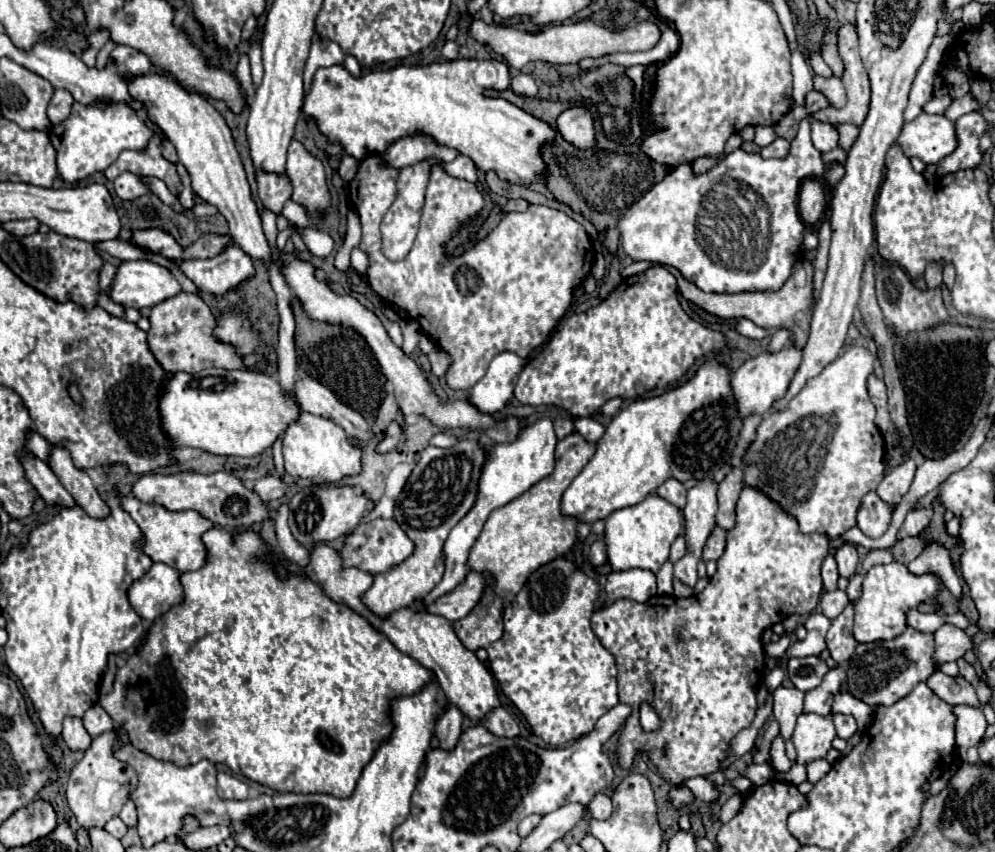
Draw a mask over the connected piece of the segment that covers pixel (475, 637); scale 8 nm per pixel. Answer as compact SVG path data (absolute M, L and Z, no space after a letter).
M478 601L478 605L466 615L464 619L458 619L452 623L458 639L470 649L476 651L480 647L488 647L494 641L502 637L502 627L500 627L500 615L496 609L488 609L484 601Z

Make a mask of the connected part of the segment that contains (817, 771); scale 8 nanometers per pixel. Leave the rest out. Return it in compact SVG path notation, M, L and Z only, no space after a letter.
M818 759L818 761L812 761L810 765L806 765L806 769L808 769L808 781L814 785L814 783L818 783L832 767L830 767L830 763L828 763L826 759Z

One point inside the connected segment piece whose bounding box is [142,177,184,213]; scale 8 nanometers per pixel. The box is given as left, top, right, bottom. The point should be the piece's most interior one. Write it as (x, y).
(157, 186)

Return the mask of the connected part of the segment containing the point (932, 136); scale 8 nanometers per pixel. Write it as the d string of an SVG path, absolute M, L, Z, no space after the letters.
M920 113L914 121L904 123L896 139L906 157L920 157L924 163L938 163L956 149L954 123L944 115Z

